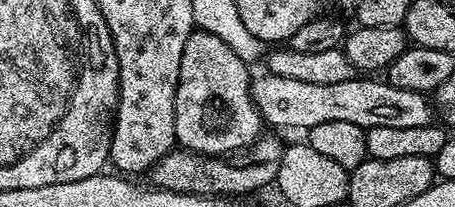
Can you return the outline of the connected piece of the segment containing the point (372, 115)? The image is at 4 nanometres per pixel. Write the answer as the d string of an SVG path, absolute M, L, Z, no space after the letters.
M262 73L252 80L251 94L262 120L273 127L308 129L323 125L323 121L347 121L366 129L379 125L408 129L434 122L435 111L426 96L411 93L411 89L395 89L395 85L377 79L380 78L354 77L336 85L315 85L311 81Z

